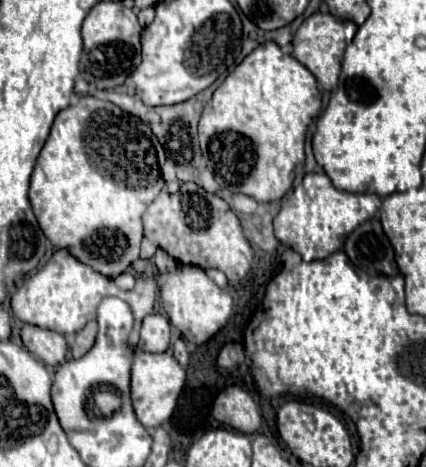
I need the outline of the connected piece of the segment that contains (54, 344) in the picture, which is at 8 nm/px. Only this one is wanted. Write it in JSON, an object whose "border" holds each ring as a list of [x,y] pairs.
{"border":[[[23,325],[21,329],[21,339],[23,345],[45,365],[55,367],[65,361],[67,355],[67,341],[61,333],[41,329],[35,325]]]}

